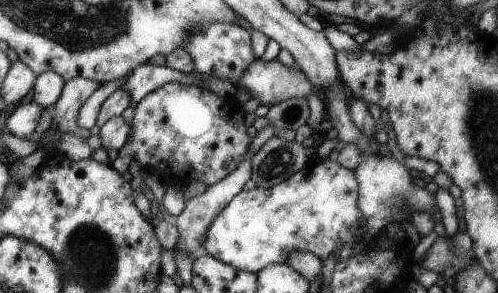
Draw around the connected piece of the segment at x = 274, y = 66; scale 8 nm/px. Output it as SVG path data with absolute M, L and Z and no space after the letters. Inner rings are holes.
M257 58L236 87L248 91L252 98L258 97L261 105L269 107L286 99L319 93L300 69L288 69L276 58L267 63Z

